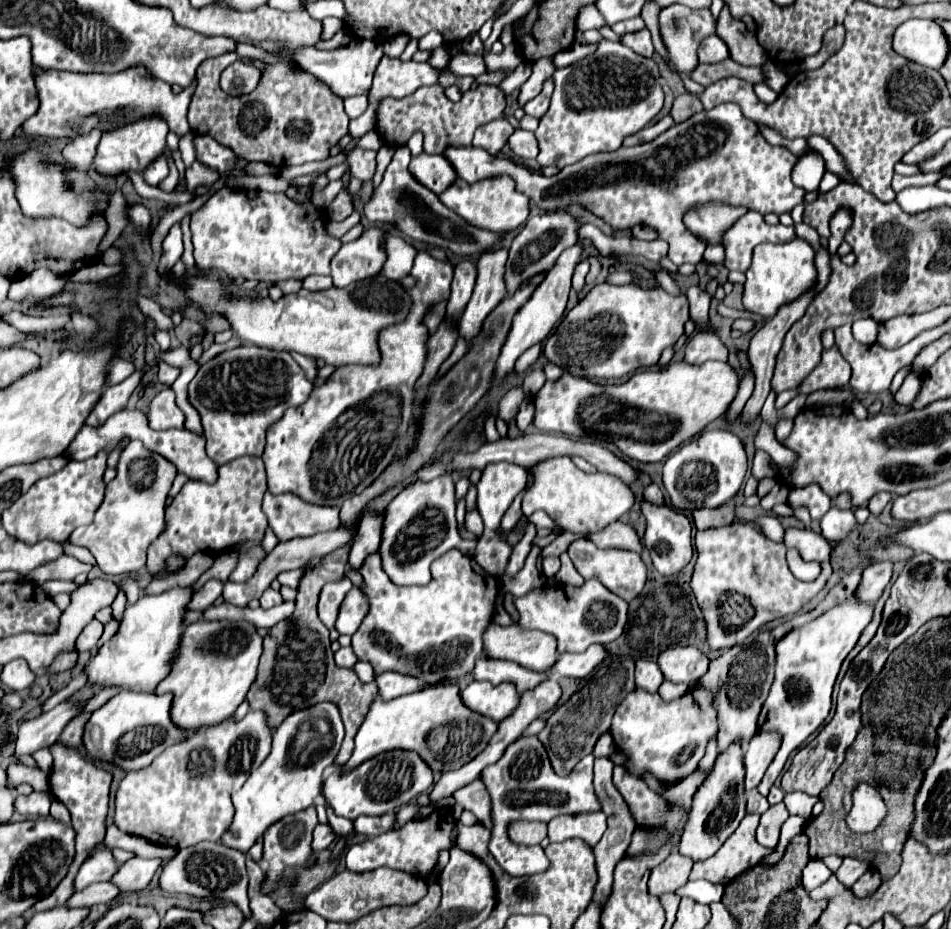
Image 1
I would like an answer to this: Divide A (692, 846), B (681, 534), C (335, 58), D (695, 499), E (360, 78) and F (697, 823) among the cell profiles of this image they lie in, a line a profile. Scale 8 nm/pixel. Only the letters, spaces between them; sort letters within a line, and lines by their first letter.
A F
B
C E
D

